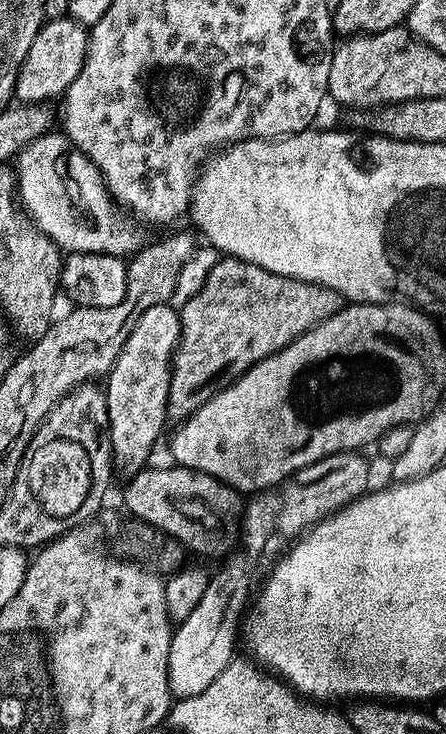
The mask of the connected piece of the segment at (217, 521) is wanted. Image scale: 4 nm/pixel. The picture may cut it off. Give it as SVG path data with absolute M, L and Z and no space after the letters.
M146 466L127 479L122 494L127 510L137 521L175 538L191 553L219 558L229 555L237 543L242 520L239 493L204 471L170 466Z

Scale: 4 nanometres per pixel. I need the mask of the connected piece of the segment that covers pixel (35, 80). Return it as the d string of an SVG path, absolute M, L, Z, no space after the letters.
M71 18L49 20L41 24L30 50L16 73L14 96L26 104L42 104L63 97L65 90L78 78L88 49L89 29Z

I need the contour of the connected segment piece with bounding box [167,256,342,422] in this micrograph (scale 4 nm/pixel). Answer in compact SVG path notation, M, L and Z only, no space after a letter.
M224 256L210 270L210 276L194 294L194 298L179 305L180 340L176 343L176 351L172 353L167 419L175 422L187 420L214 393L244 375L259 360L282 351L291 340L297 340L303 332L310 331L316 324L333 316L340 307L342 297L326 286L298 278L286 278L282 274L262 270L262 266L254 266L233 256Z

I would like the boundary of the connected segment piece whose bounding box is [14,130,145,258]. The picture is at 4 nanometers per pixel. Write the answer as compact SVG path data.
M59 131L45 132L17 153L14 175L23 212L39 232L56 243L61 253L93 252L128 258L145 243L143 234L135 228L137 225L109 196L104 177L94 162L73 148L67 136Z

